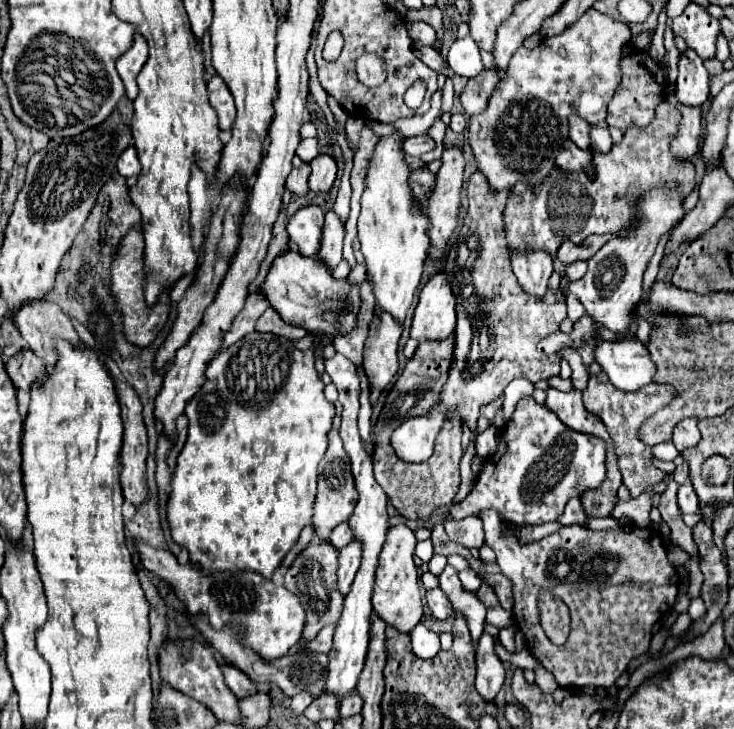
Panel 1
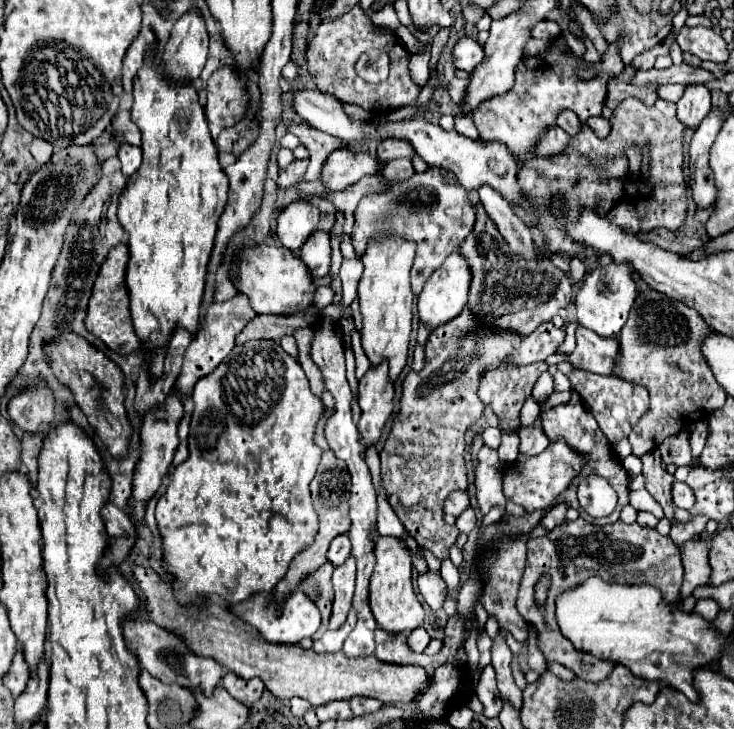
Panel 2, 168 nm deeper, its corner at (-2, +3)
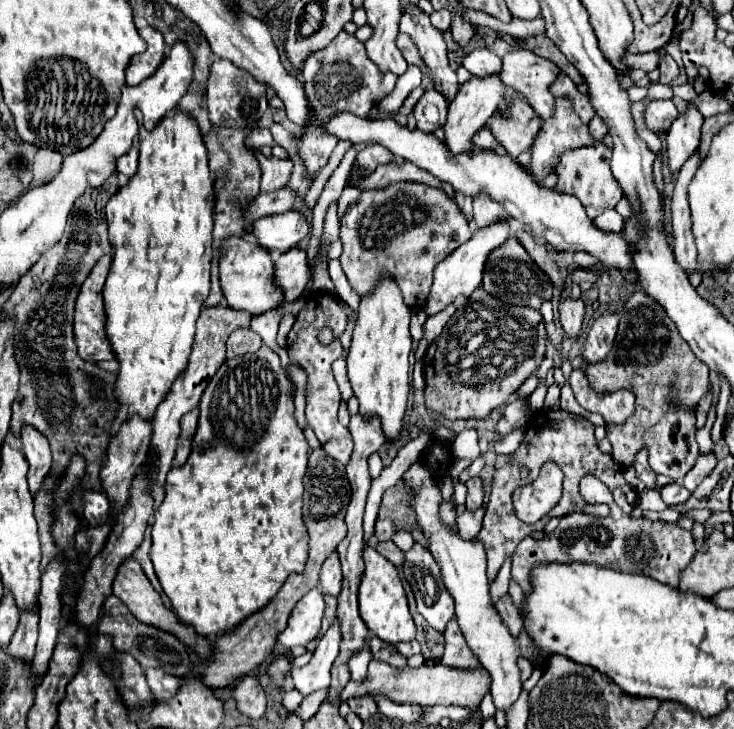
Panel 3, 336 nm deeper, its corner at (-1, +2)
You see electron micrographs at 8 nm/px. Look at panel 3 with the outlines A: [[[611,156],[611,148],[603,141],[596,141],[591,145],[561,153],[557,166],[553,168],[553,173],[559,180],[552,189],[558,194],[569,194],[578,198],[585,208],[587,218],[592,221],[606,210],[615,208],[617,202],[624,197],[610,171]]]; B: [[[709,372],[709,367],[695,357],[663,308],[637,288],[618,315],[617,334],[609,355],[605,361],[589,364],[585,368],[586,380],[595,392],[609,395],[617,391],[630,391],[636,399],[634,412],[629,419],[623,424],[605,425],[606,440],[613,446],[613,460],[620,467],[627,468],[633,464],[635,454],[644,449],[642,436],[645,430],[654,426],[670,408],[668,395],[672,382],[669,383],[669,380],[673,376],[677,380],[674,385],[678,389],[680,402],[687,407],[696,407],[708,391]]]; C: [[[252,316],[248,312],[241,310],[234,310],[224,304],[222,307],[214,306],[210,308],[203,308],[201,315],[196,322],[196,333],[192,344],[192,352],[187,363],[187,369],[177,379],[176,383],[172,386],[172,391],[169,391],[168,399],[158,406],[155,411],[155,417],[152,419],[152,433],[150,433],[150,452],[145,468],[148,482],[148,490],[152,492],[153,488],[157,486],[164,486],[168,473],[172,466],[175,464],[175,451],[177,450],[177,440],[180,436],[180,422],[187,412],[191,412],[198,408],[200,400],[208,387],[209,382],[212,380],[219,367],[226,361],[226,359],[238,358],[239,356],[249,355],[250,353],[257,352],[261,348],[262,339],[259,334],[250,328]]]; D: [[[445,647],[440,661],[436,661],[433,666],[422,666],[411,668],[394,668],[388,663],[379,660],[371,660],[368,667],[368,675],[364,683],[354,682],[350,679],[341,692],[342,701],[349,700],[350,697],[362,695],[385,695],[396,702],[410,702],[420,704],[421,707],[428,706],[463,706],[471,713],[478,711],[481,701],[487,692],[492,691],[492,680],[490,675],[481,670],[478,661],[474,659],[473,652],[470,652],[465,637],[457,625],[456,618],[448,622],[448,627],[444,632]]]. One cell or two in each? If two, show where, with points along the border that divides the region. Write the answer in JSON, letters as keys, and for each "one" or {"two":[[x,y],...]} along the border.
{"A":"one","B":"one","C":{"two":[[249,328],[238,327],[228,336],[225,341],[226,358]]},"D":{"two":[[439,661],[459,668],[479,666]]}}

